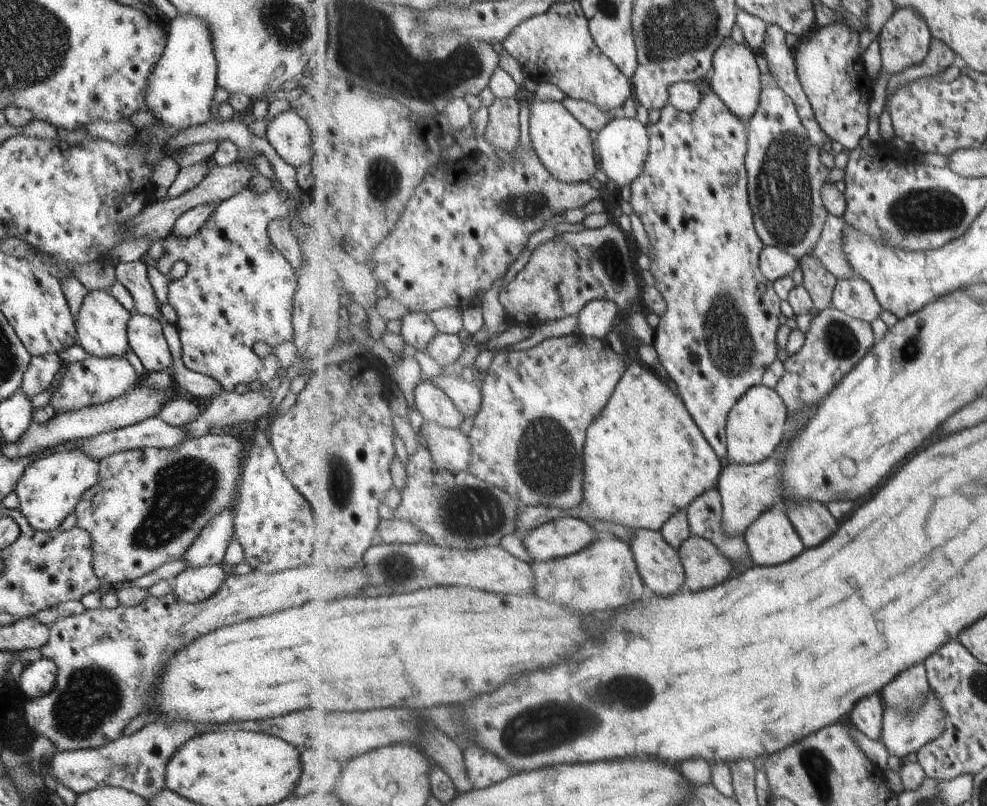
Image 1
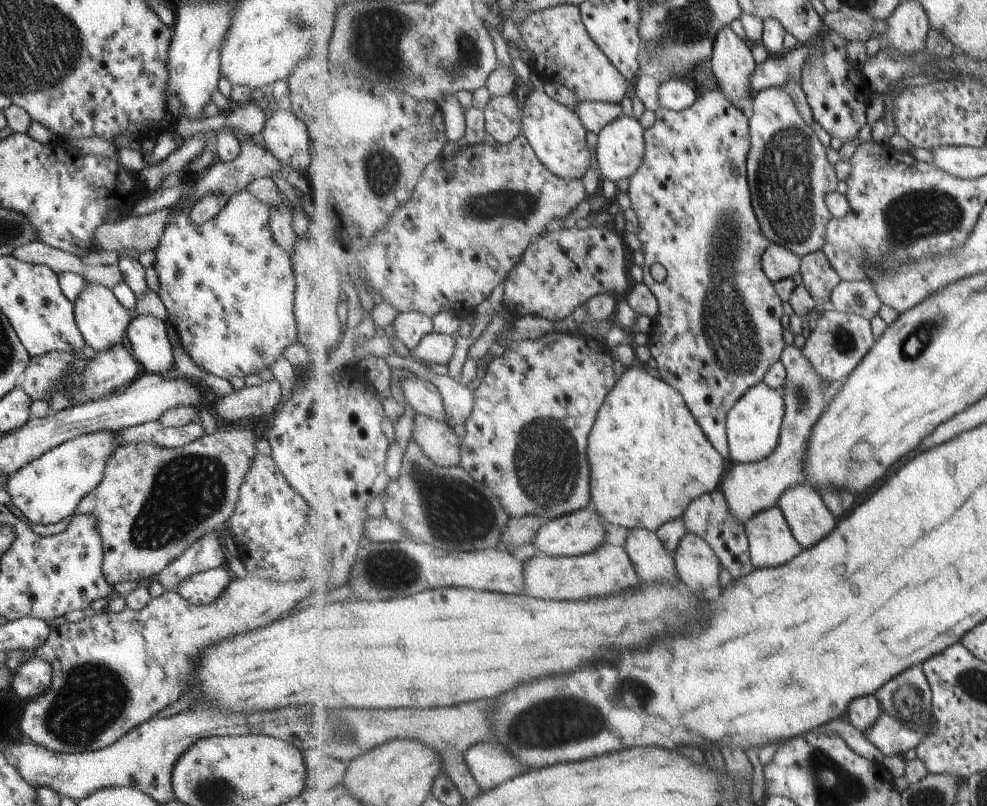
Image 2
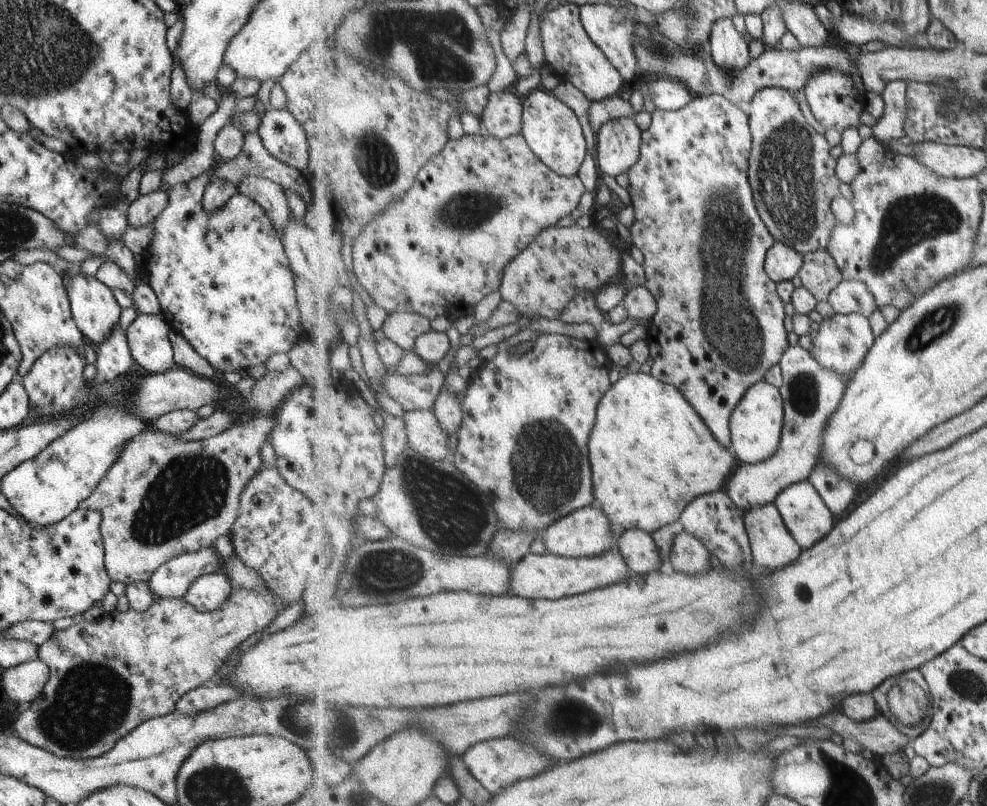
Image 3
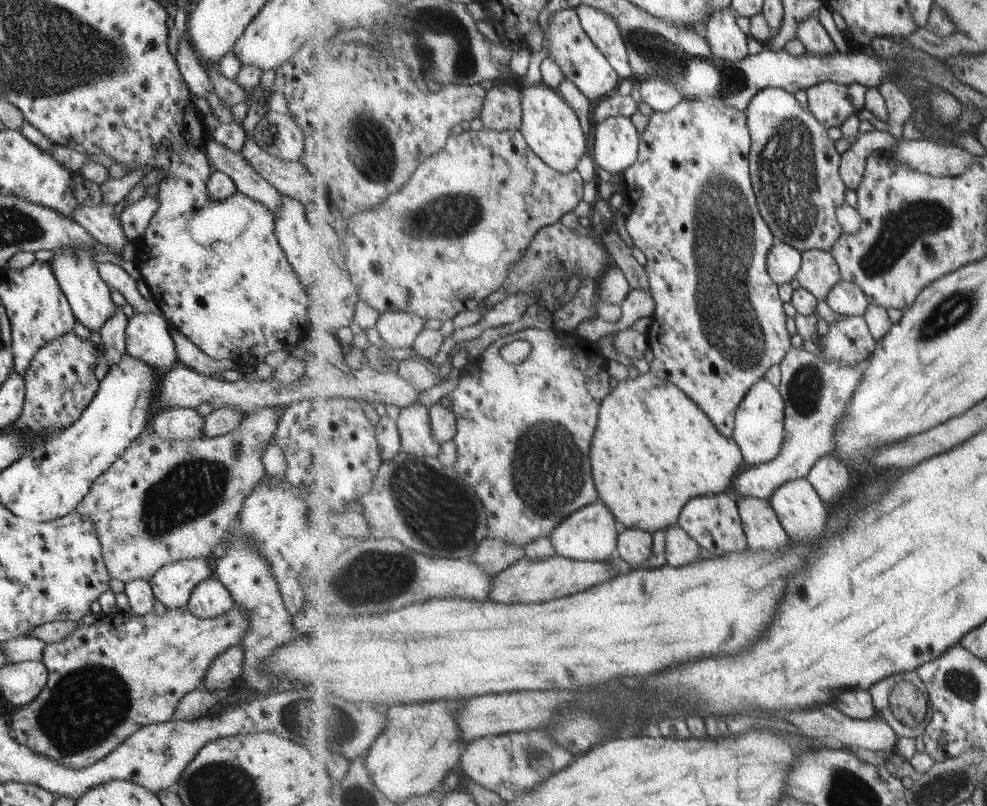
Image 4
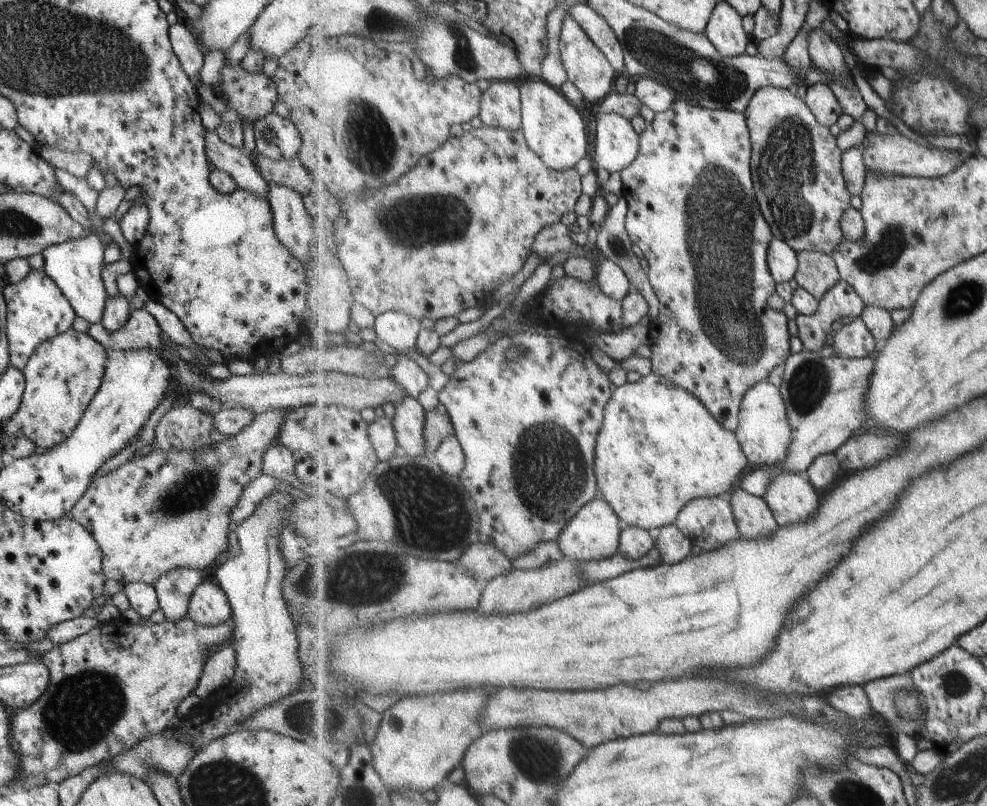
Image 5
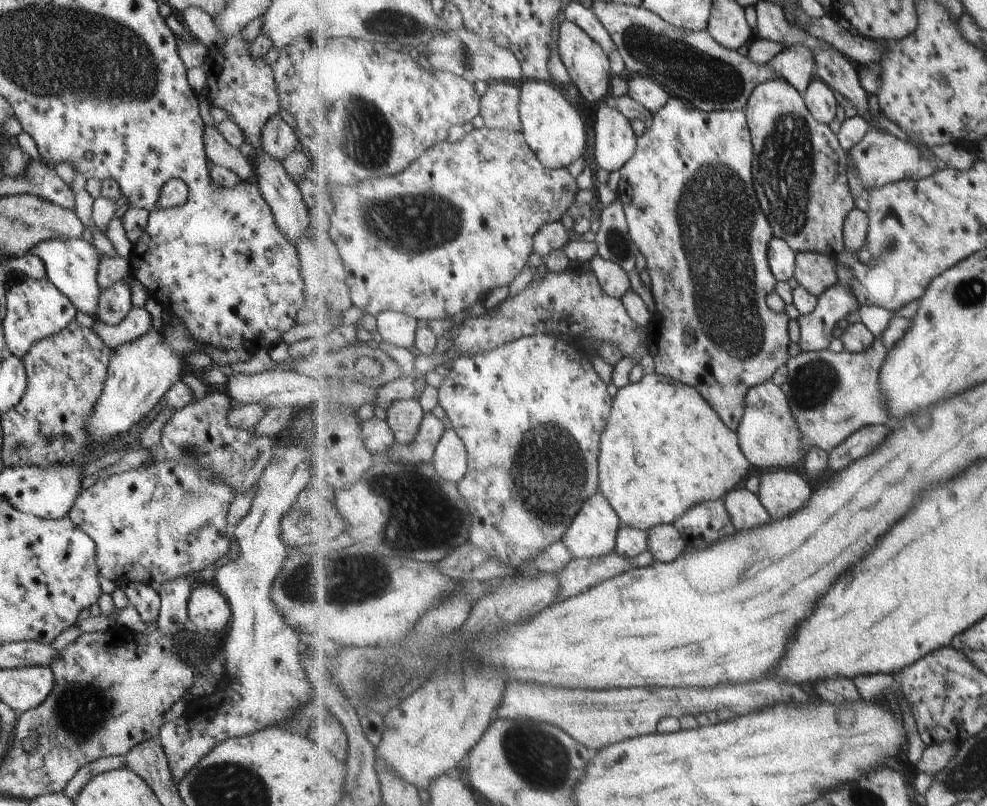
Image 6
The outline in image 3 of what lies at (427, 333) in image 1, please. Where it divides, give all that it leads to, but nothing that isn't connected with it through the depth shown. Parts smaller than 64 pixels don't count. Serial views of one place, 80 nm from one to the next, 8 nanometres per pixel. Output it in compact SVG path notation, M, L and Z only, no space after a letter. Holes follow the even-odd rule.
M390 313L382 329L406 352L415 350L415 341L431 330L431 322L419 313Z

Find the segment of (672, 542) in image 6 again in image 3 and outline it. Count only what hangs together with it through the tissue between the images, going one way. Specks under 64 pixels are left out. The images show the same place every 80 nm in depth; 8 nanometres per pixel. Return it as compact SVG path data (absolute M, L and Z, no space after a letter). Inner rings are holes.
M683 530L674 536L668 562L671 569L695 574L708 571L715 564L715 558L695 535Z

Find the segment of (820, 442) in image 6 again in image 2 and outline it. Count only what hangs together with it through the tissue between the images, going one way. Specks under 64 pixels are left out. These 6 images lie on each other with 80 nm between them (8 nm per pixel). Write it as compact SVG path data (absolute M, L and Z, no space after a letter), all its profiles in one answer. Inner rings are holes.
M787 345L780 360L786 368L786 381L782 390L786 400L786 416L779 446L771 456L759 462L736 463L725 475L721 484L721 490L725 493L732 515L743 524L758 512L777 505L779 497L786 490L806 482L804 459L808 442L814 433L814 426L818 425L822 414L834 400L829 392L830 382L820 375L802 348Z

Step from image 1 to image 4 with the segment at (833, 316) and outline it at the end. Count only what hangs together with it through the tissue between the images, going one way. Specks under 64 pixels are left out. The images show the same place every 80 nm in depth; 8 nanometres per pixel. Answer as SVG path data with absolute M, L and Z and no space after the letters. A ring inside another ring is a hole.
M847 317L829 324L829 331L820 338L821 351L828 361L859 365L875 352L878 341L871 334L865 317Z

